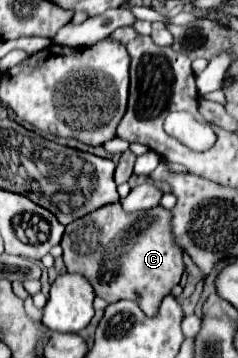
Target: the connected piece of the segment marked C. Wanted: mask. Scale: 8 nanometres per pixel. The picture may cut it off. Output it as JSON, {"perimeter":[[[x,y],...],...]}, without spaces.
{"perimeter":[[[121,202],[97,208],[65,226],[61,248],[67,272],[83,274],[99,298],[109,304],[133,300],[147,316],[157,314],[161,300],[185,272],[183,252],[173,242],[171,210],[163,206],[145,212],[125,212]]]}

